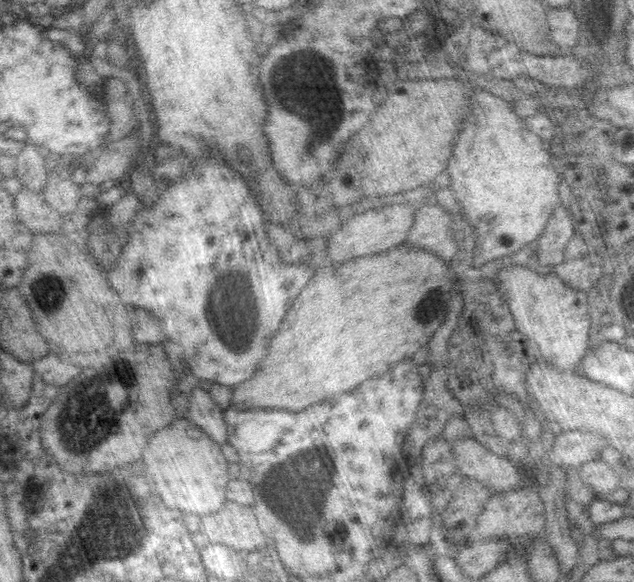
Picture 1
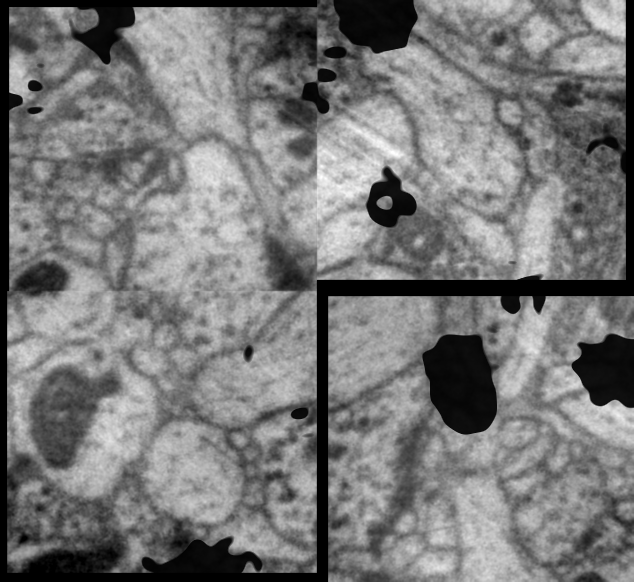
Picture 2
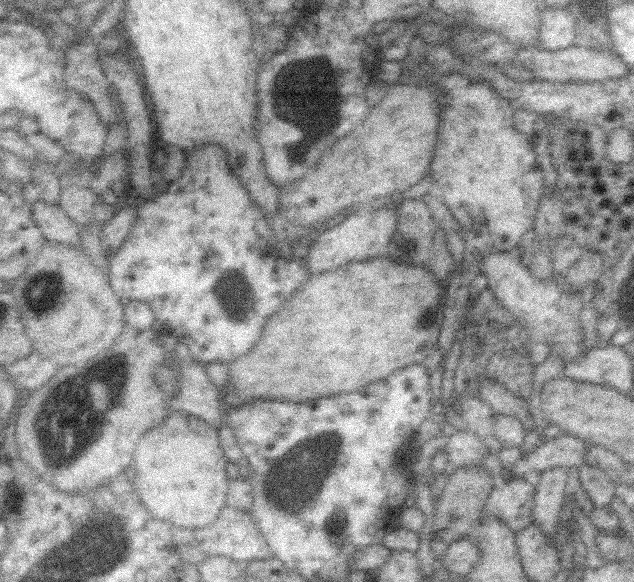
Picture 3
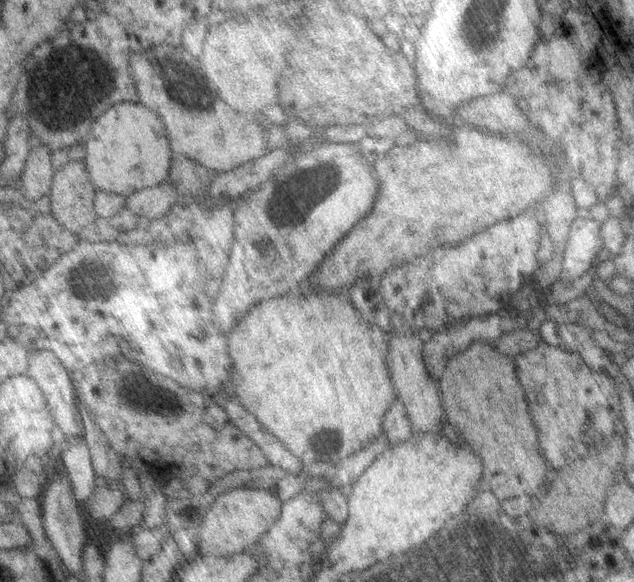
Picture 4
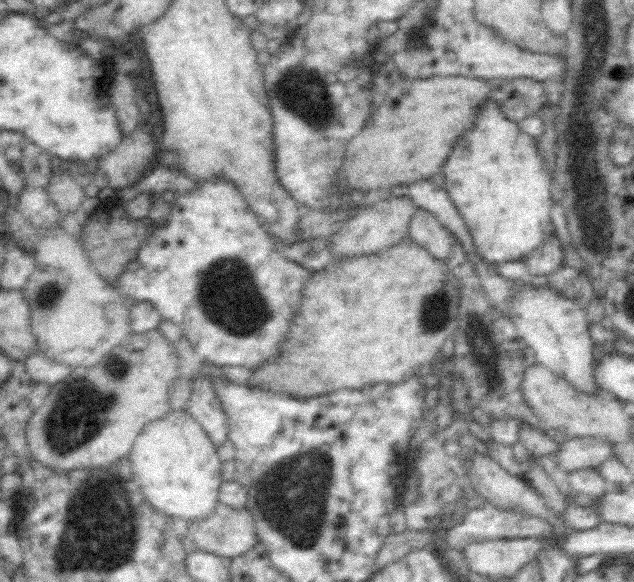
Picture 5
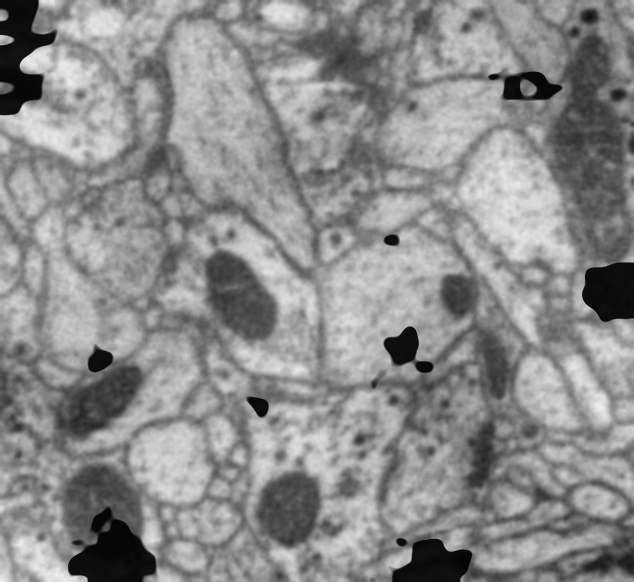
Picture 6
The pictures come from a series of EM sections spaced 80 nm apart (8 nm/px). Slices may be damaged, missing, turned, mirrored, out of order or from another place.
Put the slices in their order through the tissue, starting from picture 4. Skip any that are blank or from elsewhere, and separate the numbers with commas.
4, 6, 5, 1, 3, 2

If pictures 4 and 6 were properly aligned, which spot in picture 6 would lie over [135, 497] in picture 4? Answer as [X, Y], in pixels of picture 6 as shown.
[513, 484]

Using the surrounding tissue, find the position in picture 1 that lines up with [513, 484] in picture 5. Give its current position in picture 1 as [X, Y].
[518, 481]

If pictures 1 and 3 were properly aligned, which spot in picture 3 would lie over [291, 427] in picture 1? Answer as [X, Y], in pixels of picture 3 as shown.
[296, 417]

